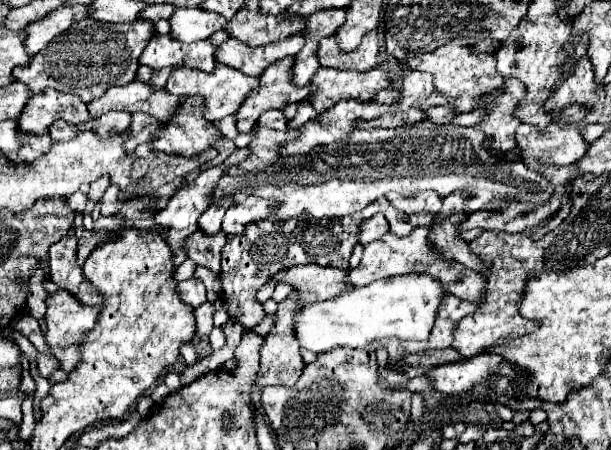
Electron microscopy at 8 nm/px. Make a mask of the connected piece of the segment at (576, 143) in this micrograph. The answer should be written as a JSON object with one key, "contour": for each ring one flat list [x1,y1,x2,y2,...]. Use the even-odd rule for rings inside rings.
{"contour":[[564,107,564,111,560,111,560,119,564,119,564,127,560,127,556,121,550,121,544,131,538,131,538,127,532,127,530,123,522,123,516,129,516,145,522,149,522,157,528,169,536,171,538,163,574,165,588,151,590,143,584,141,580,131,580,125,584,121,584,107]]}

